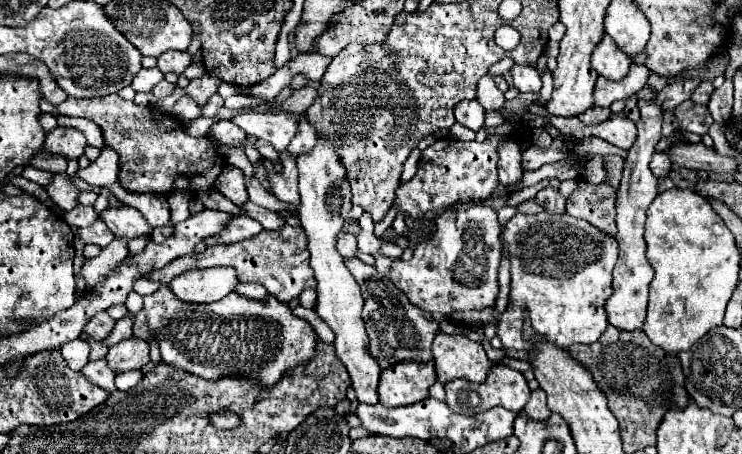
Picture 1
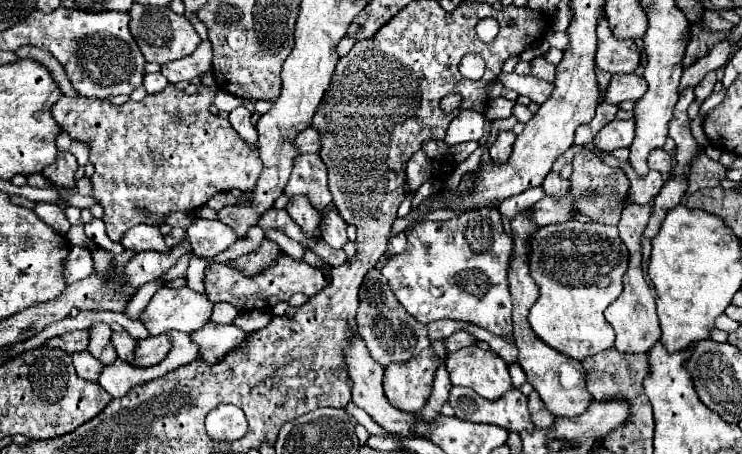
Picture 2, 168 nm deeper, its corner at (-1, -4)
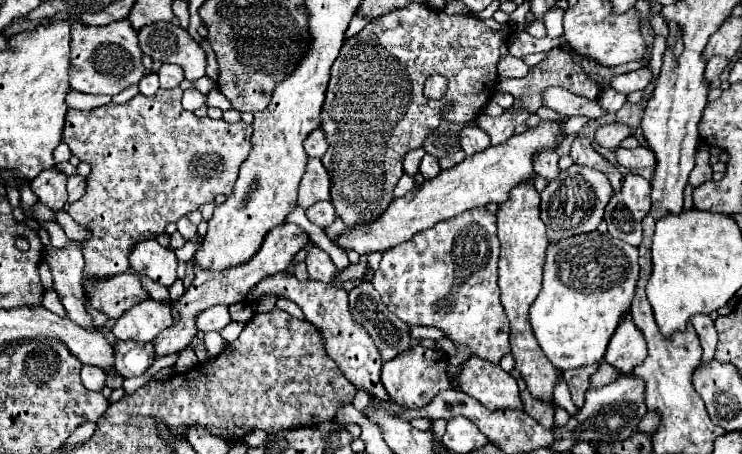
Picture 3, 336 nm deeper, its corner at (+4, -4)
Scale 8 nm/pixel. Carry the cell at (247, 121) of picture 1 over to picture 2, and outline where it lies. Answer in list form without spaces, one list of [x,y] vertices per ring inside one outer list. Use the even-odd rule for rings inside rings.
[[[307,128],[307,130],[299,132],[297,138],[295,138],[295,146],[297,146],[297,150],[303,150],[303,152],[317,152],[319,150],[319,134],[317,134],[317,130]]]

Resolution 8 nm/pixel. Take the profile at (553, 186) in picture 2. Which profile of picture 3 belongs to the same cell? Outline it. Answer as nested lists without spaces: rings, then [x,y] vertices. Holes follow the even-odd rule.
[[[544,150],[538,158],[534,158],[534,172],[542,174],[546,180],[554,180],[560,174],[556,150]]]

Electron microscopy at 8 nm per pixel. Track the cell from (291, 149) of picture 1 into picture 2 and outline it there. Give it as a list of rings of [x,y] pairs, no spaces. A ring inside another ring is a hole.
[[[297,154],[293,160],[293,172],[285,186],[285,194],[307,194],[313,208],[323,210],[331,204],[331,192],[327,188],[327,168],[319,154]]]

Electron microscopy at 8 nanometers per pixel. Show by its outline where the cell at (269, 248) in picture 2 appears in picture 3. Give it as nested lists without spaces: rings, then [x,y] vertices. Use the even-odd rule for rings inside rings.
[[[282,224],[274,230],[270,230],[264,238],[264,244],[260,246],[260,250],[256,252],[256,256],[242,264],[242,266],[234,266],[234,268],[228,268],[228,270],[222,270],[222,272],[210,272],[210,270],[200,270],[196,268],[196,278],[192,280],[190,288],[184,292],[184,296],[174,302],[174,308],[176,308],[176,320],[174,320],[174,326],[166,328],[162,334],[158,334],[158,338],[154,340],[154,348],[156,348],[156,354],[158,358],[160,356],[166,356],[166,354],[172,354],[172,352],[180,352],[184,350],[186,346],[190,346],[192,338],[196,336],[196,316],[210,308],[210,306],[216,306],[216,304],[224,304],[224,306],[232,306],[232,304],[238,304],[238,302],[244,302],[246,300],[246,294],[250,294],[250,290],[254,290],[254,286],[262,280],[262,278],[268,278],[268,276],[274,276],[278,272],[284,272],[288,268],[288,264],[292,262],[292,258],[296,256],[298,250],[304,248],[304,244],[310,242],[308,234],[296,226],[296,224]]]

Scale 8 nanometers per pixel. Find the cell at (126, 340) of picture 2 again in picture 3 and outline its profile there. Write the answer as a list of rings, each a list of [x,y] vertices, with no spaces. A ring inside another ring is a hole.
[[[118,340],[114,344],[114,352],[116,352],[116,370],[124,378],[142,376],[156,358],[152,342],[138,343],[132,340]]]

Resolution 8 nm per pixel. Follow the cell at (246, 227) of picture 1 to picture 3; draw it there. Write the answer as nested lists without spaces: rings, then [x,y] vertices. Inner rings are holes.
[[[182,216],[182,218],[176,222],[176,226],[178,226],[178,232],[180,232],[186,240],[194,240],[194,238],[196,238],[196,224],[192,224],[186,216]]]

